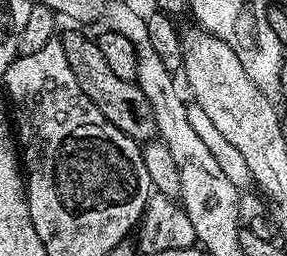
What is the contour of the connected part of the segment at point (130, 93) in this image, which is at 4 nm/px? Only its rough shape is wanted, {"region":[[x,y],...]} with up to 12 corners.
{"region":[[92,37],[59,41],[79,88],[138,144],[158,133],[136,82],[115,76]]}

